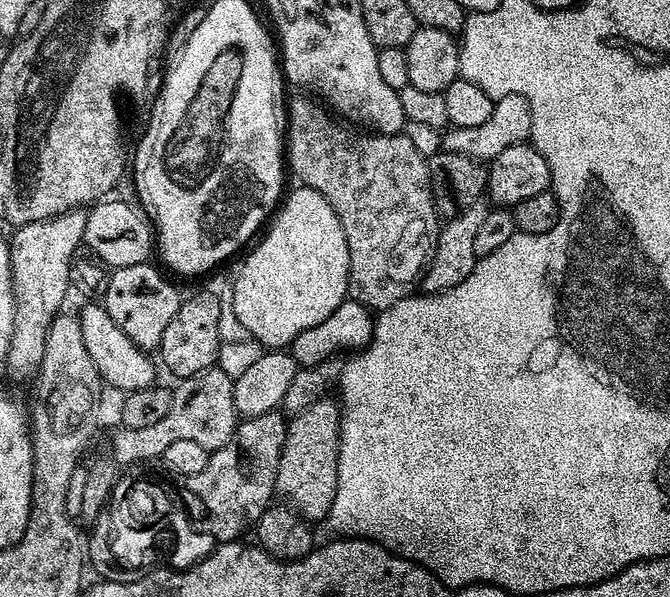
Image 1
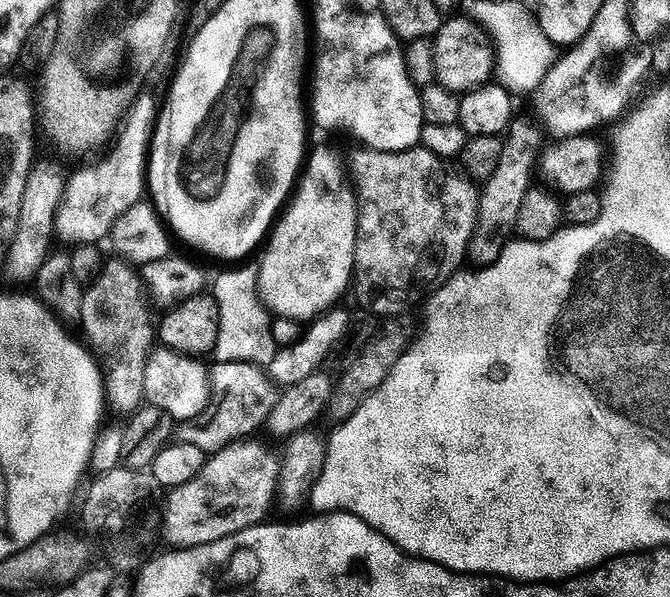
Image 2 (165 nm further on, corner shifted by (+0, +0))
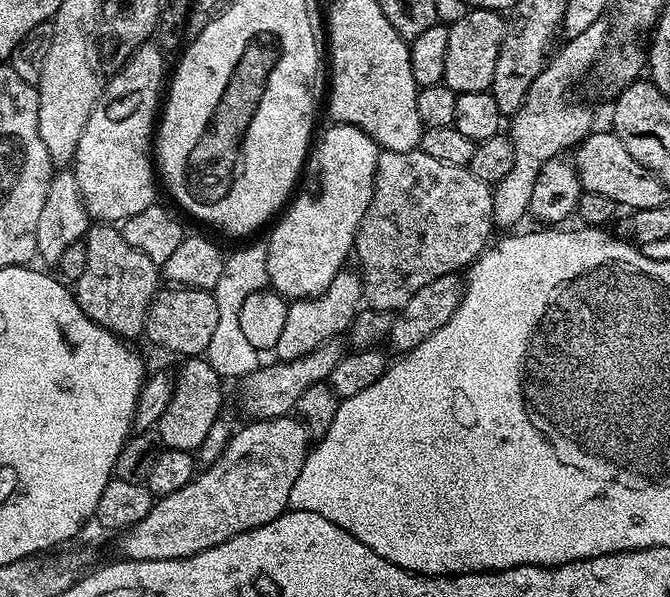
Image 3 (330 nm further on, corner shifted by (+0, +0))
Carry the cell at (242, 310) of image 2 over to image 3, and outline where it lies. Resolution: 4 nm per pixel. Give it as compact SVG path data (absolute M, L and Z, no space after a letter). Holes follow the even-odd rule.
M260 242L242 248L225 259L222 275L212 289L215 302L218 303L218 327L205 352L208 364L221 378L243 378L260 366L259 349L252 346L242 333L240 312L250 294L263 291L268 285L267 243Z

